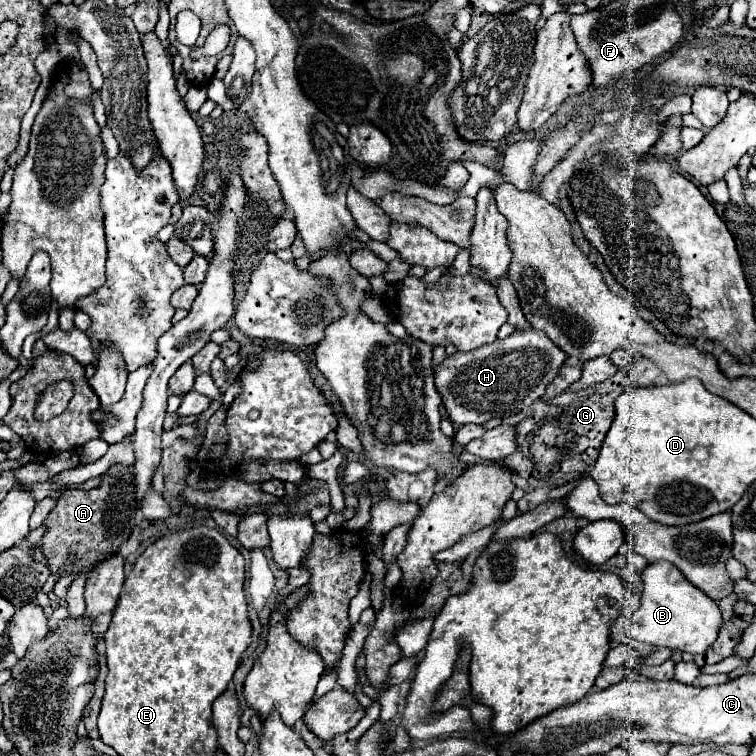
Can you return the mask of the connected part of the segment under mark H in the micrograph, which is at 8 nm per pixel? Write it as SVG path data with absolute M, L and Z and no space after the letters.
M515 330L505 340L447 356L443 364L435 366L435 386L455 424L481 424L491 418L529 412L531 404L543 398L545 388L557 376L565 360L567 354L541 330Z

